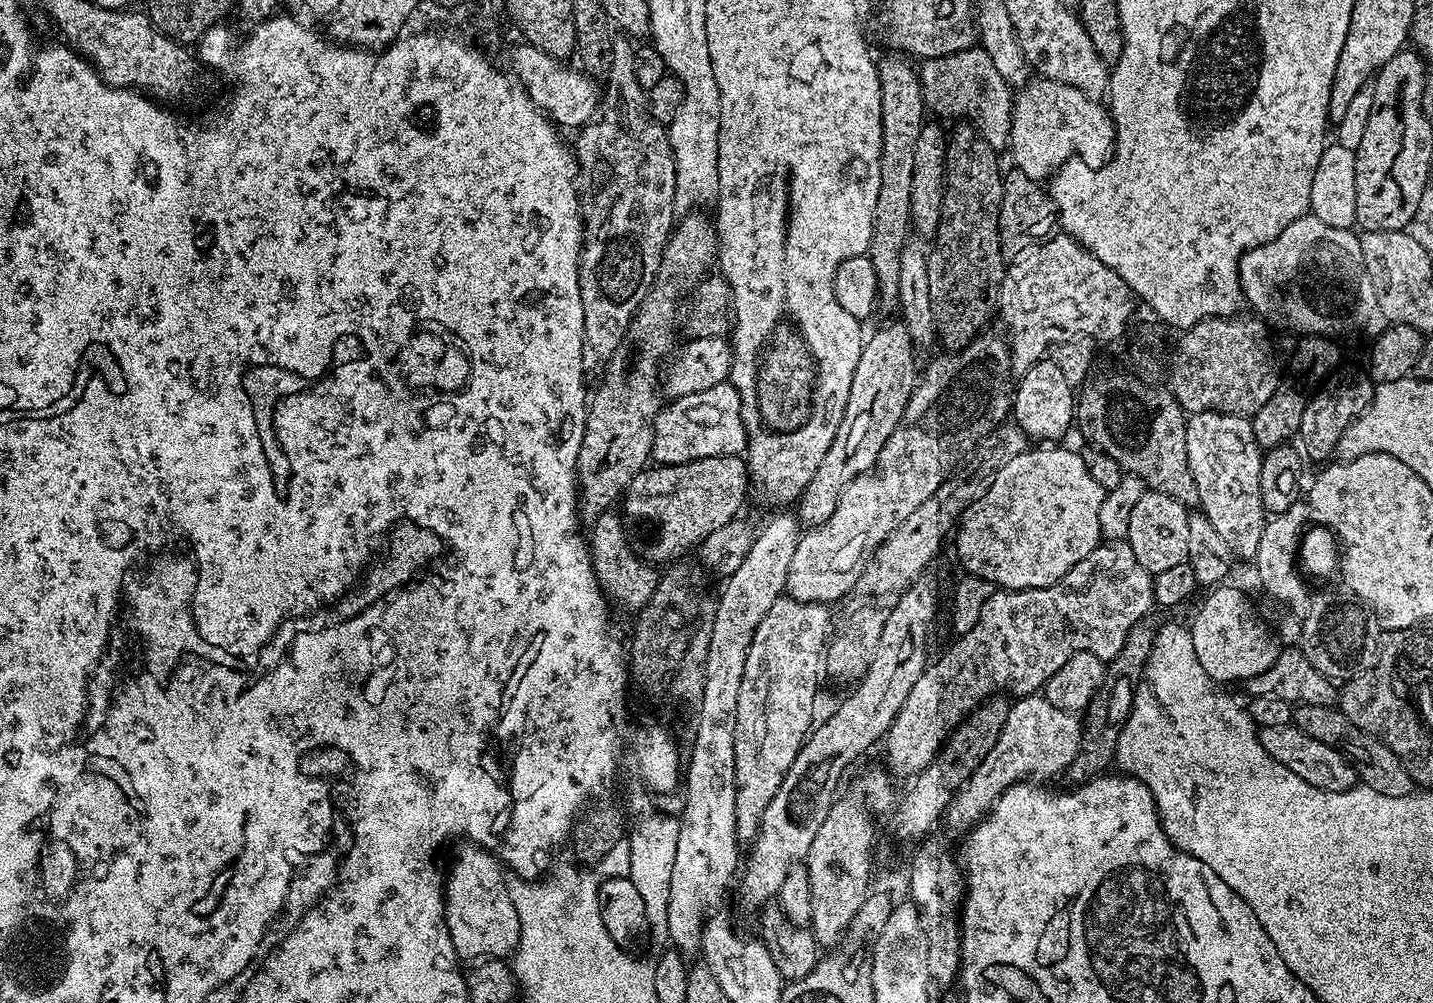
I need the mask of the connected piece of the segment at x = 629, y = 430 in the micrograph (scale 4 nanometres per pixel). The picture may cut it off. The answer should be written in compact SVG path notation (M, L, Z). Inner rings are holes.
M693 210L679 217L678 223L673 227L671 236L668 239L668 244L665 246L664 252L661 254L660 269L657 272L656 281L653 282L652 289L646 294L645 300L641 302L639 310L633 316L630 326L626 330L626 334L622 338L622 342L618 346L618 350L612 352L610 359L607 361L608 370L604 374L604 381L597 388L596 393L591 393L590 403L588 405L588 419L584 422L584 437L582 438L582 446L578 450L578 462L576 463L576 482L578 485L578 515L585 525L591 526L595 523L600 515L609 511L613 507L612 503L619 501L627 492L630 482L643 472L646 465L649 463L652 455L652 424L656 420L656 416L660 413L662 407L662 365L673 355L676 344L676 324L678 328L678 316L676 320L676 303L683 298L684 295L691 293L700 281L709 275L708 263L715 261L718 256L718 237L716 234L716 226L713 217L703 216L705 213L700 210Z

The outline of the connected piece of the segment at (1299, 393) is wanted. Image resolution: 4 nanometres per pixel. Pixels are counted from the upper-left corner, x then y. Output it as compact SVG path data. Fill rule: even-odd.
M1304 334L1297 340L1300 341L1297 342L1293 352L1291 349L1284 375L1280 378L1280 385L1274 390L1274 394L1270 394L1266 406L1259 408L1256 415L1251 417L1254 438L1262 450L1289 443L1299 433L1302 426L1302 414L1306 410L1306 406L1321 385L1329 379L1327 376L1335 370L1336 363L1340 360L1340 348L1336 345L1339 343L1335 339Z

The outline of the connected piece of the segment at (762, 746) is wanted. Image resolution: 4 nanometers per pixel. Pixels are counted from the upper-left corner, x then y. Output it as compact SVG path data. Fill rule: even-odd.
M783 594L770 606L753 634L740 682L734 732L736 820L741 845L751 845L757 837L768 804L781 787L815 723L818 678L820 672L822 676L822 657L832 630L829 612L827 605L798 602Z

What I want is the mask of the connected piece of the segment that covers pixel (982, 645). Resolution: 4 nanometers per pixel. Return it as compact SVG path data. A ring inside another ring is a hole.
M1101 542L1094 551L1086 554L1061 580L1045 588L1017 588L996 590L982 606L978 622L966 633L968 652L980 672L992 671L1000 688L1009 688L1013 697L1039 693L1047 680L1070 658L1079 652L1089 652L1105 662L1112 660L1122 650L1130 628L1153 611L1153 573L1146 571L1142 562L1134 558L1127 542Z

